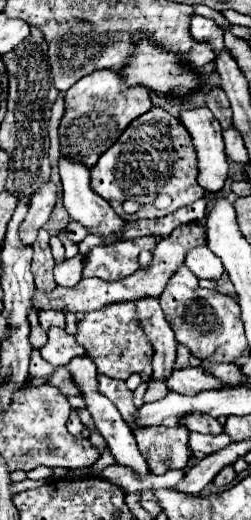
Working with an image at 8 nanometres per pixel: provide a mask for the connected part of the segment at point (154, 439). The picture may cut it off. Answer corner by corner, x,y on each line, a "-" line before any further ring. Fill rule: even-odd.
155,426
135,430
135,440
153,474
165,474
167,470
185,470
185,466
189,464
189,432
181,426

